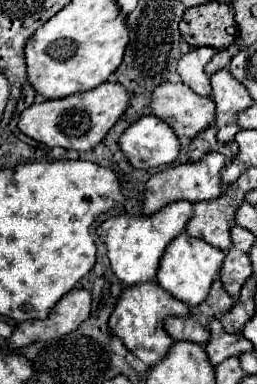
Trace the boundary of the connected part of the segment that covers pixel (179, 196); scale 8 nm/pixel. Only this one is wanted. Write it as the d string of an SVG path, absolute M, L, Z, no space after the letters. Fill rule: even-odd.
M210 152L198 162L186 162L178 166L168 166L162 172L150 176L146 182L146 192L144 192L144 214L154 214L166 204L174 200L188 200L188 202L202 202L202 200L214 200L220 196L220 170L224 168L226 158L218 152Z

